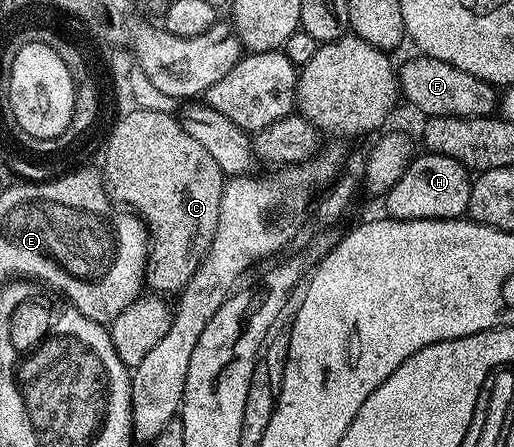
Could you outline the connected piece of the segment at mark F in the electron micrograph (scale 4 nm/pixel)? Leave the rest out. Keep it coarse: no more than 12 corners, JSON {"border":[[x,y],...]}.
{"border":[[424,56],[399,90],[430,118],[491,118],[498,87]]}

